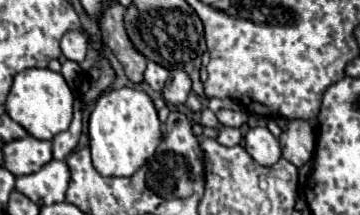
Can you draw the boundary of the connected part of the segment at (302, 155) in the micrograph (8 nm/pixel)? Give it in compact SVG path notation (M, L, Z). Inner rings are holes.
M289 119L287 129L279 135L279 143L283 149L283 157L291 161L297 169L301 169L315 151L315 129L309 121Z

